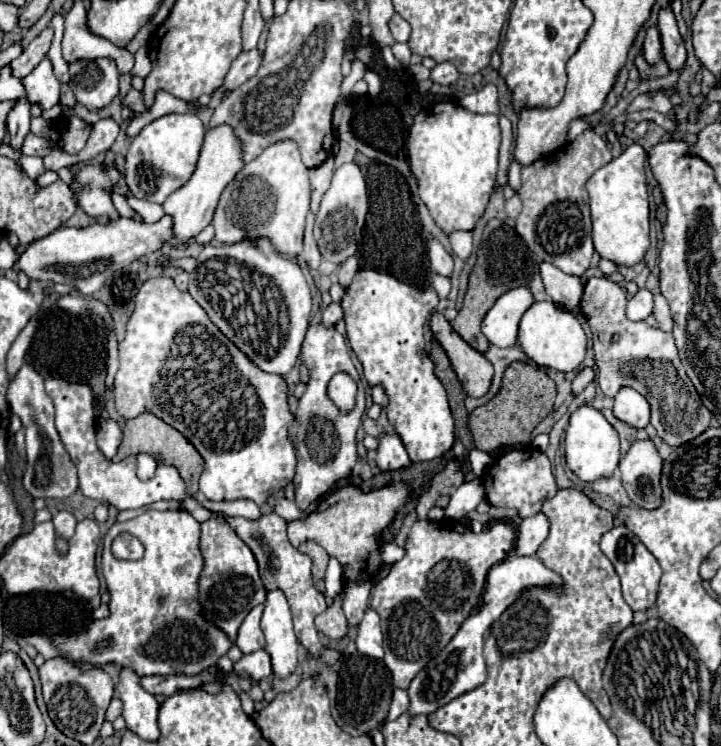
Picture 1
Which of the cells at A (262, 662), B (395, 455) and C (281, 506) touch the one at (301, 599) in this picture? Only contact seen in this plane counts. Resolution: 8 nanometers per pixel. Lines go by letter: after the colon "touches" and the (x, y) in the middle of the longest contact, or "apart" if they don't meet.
A: apart
B: apart
C: touches (280, 516)

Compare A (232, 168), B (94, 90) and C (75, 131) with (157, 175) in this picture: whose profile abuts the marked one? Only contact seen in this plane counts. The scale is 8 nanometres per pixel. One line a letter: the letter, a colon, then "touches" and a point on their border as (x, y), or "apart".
A: touches (194, 168)
B: apart
C: apart

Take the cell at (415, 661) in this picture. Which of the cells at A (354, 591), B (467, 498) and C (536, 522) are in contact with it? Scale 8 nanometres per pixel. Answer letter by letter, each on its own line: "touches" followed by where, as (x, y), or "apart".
A: touches (371, 592)
B: touches (451, 518)
C: touches (515, 538)

